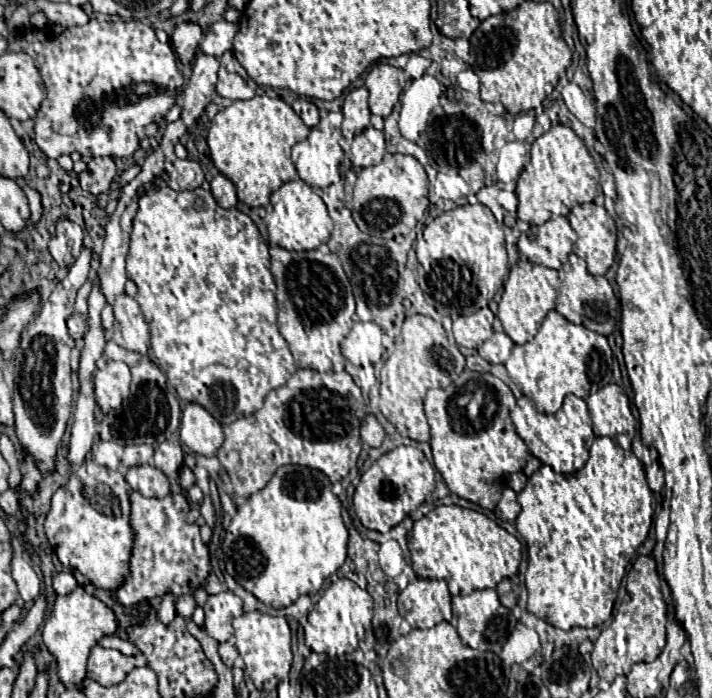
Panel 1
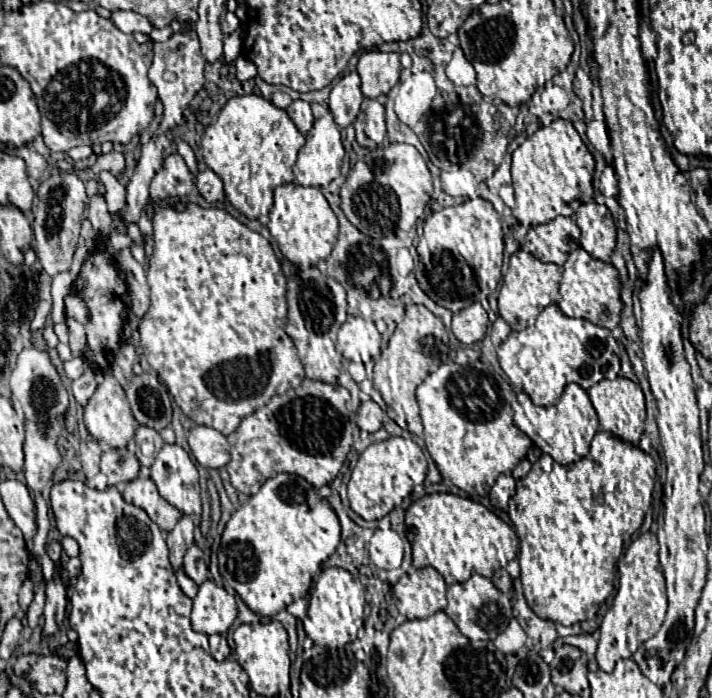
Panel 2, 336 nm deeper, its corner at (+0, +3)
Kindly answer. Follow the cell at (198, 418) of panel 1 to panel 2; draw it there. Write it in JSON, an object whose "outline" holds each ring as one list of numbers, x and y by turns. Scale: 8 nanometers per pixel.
{"outline":[[194,424,188,432,188,444,200,466,222,468,230,460,230,444,226,436,210,426]]}

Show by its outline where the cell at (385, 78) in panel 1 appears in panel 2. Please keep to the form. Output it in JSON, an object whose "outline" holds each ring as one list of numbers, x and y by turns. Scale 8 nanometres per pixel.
{"outline":[[370,50,370,52,364,52,360,56,360,62,358,62,358,74,362,78,362,94,366,98,378,98,380,94,388,94,390,88,398,82,398,76,400,76,400,54,384,54,380,50]]}

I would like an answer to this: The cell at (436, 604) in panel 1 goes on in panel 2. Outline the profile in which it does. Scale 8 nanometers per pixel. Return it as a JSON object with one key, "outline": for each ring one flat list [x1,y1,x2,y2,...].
{"outline":[[434,568,408,570,394,586,392,598,406,618,428,618,447,606,447,584]]}

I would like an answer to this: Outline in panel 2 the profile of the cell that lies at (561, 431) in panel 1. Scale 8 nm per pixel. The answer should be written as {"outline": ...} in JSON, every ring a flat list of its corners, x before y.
{"outline":[[568,384,564,388,562,398,558,400,556,406,534,406,526,394,518,394,520,408,516,410,514,422,516,426,530,436,530,440,546,454,550,454,558,464,572,464,584,458,590,450,590,442,594,434,600,430,598,428,598,416,594,412,594,406,578,384]]}

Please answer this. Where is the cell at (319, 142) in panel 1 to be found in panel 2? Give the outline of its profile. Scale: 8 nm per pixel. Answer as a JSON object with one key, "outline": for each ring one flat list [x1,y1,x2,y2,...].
{"outline":[[324,114,320,120,314,122,312,130,306,134,306,144,300,148,298,152,298,160,294,162,294,176,296,176,296,182,300,186,312,186,312,188,322,188,324,184,330,184,332,180,338,180,340,176,345,177,341,174,342,158,344,158,344,146,342,146,342,138,340,138,340,128,338,124,334,122,332,114]]}

